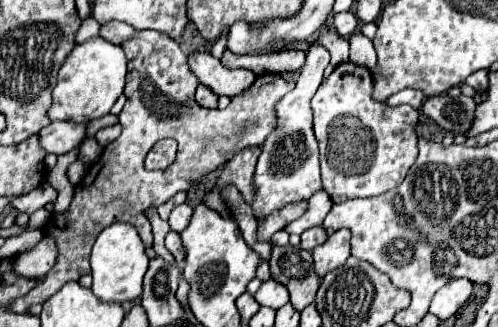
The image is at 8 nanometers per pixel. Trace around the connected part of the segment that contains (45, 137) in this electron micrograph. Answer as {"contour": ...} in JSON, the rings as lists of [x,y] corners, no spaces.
{"contour":[[[51,122],[47,128],[39,132],[41,146],[51,154],[65,154],[77,148],[87,132],[87,124],[75,122]]]}

